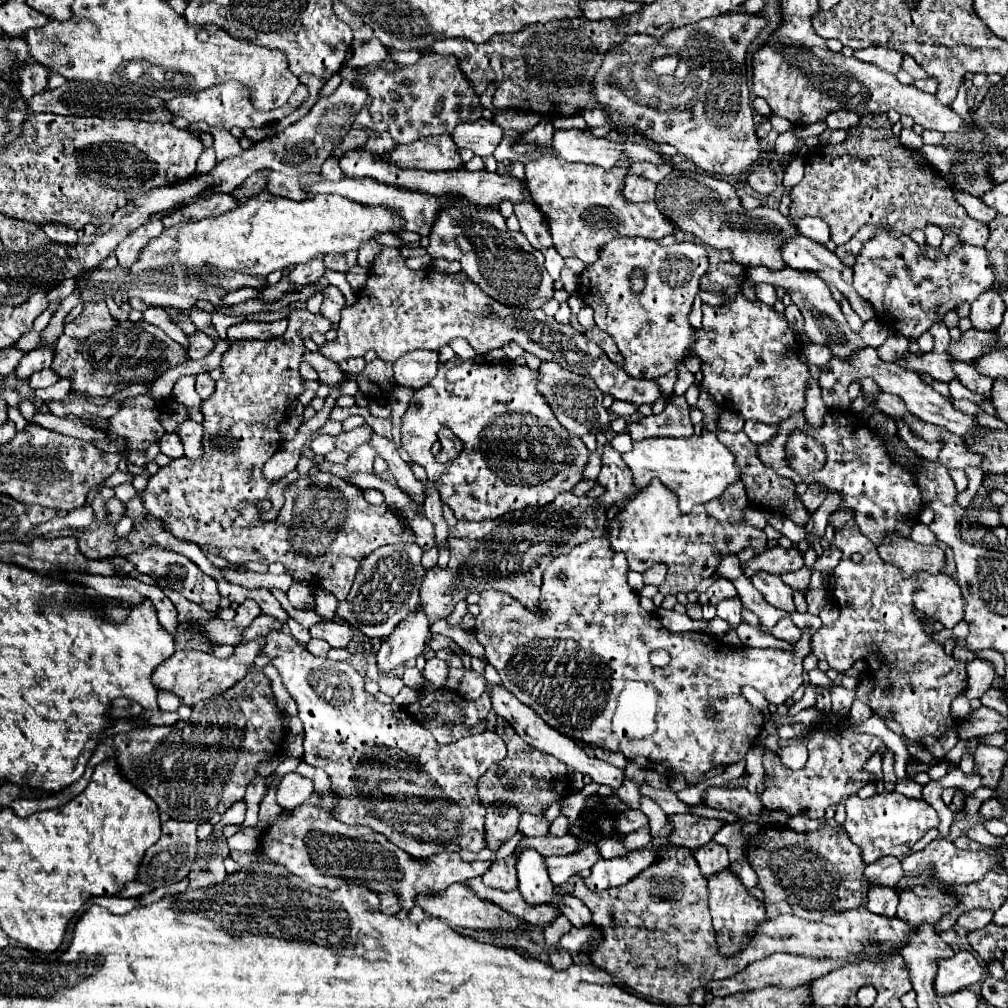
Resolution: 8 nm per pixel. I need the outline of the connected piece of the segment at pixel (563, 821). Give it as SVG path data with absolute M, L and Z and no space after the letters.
M560 815L558 819L554 819L554 821L552 821L550 833L552 833L552 835L556 835L556 837L562 837L562 835L566 835L566 833L568 833L568 827L570 827L570 819L568 819L568 817L564 817L564 815Z

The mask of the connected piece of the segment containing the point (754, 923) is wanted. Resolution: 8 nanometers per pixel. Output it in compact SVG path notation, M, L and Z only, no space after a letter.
M730 869L722 871L720 875L714 875L708 881L708 889L710 889L710 915L712 915L712 923L714 923L714 931L716 931L718 951L724 957L736 955L750 943L750 939L752 939L752 935L756 935L760 923L766 921L764 903L760 899L748 895L748 889L740 883L740 879Z

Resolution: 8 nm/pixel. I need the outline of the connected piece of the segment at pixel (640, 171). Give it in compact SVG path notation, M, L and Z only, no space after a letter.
M636 163L636 165L632 165L630 169L628 169L628 175L640 175L640 177L644 177L644 179L648 179L648 181L654 181L654 183L658 183L658 181L662 181L668 173L672 171L672 167L670 165L652 165L652 163Z

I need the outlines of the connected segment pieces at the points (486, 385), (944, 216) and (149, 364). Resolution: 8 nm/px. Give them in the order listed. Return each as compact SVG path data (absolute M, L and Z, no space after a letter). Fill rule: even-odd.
M454 357L446 363L440 363L436 377L412 395L408 411L402 419L402 449L412 457L414 463L426 469L428 479L436 485L442 503L454 511L456 519L484 521L498 519L518 509L546 507L552 503L552 499L556 499L558 493L572 491L572 487L580 481L588 453L574 441L576 437L572 437L554 419L554 413L538 393L536 383L536 371L510 359L498 363L476 363ZM442 427L448 427L464 443L462 455L446 465L436 463L432 455L436 431Z
M862 115L858 125L848 131L846 141L838 145L816 145L804 159L806 175L804 179L792 189L790 193L790 219L802 219L802 217L820 217L830 227L830 237L836 245L844 245L852 239L852 235L864 227L864 225L884 225L884 227L896 227L902 233L912 233L914 229L924 229L926 225L936 225L944 233L952 231L958 235L960 243L984 247L988 241L988 227L980 221L974 221L968 217L966 209L958 203L956 197L946 183L944 177L938 175L938 171L920 155L920 151L914 151L900 145L898 137L892 133L892 123L884 115Z
M124 321L112 331L100 331L86 339L84 351L78 351L78 339L62 335L56 341L56 355L52 367L62 379L70 379L70 393L86 397L110 397L116 389L128 387L128 379L140 379L144 375L160 375L170 367L184 363L184 349L172 341L162 329L144 321Z

